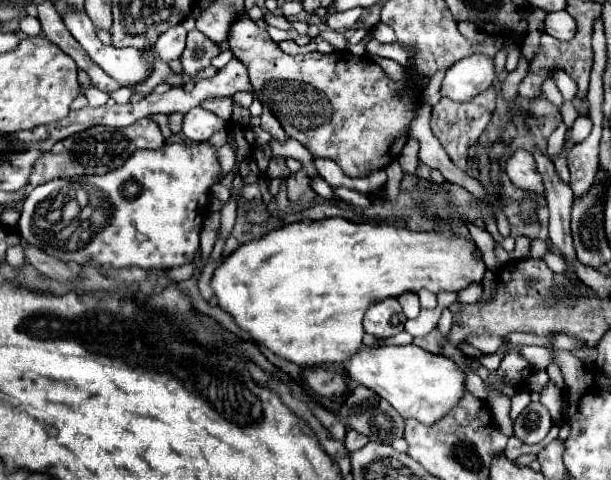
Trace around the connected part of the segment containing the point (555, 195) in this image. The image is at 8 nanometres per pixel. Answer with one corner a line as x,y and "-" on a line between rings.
535,150
533,156
537,162
537,170
545,182
545,198
549,204
549,238
551,238
551,244
557,252
561,252
561,256
567,262
575,262
573,238
571,238
571,228
569,228
571,206
573,206
573,190
569,188
569,184
565,184
559,178
553,162
547,156
543,156
539,150

